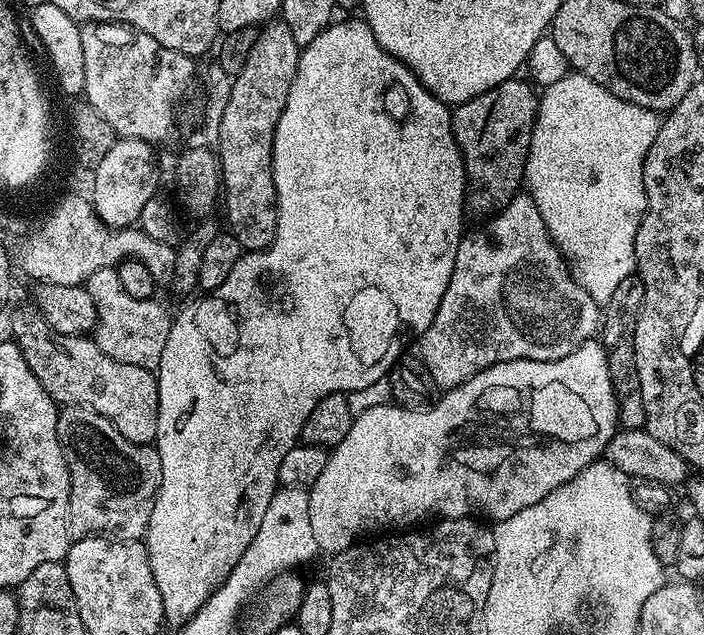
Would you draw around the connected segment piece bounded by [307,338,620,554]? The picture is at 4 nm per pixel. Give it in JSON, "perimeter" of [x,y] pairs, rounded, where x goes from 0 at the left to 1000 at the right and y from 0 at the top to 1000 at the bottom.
{"perimeter":[[[851,534],[832,535],[817,548],[804,564],[764,570],[763,567],[726,567],[707,570],[695,580],[686,580],[673,589],[652,611],[632,616],[612,643],[587,646],[570,643],[553,633],[543,639],[531,639],[511,655],[504,657],[486,696],[466,713],[463,740],[452,751],[442,769],[436,770],[440,784],[440,828],[446,835],[446,854],[456,871],[476,872],[490,869],[493,863],[507,855],[516,838],[528,838],[533,831],[557,831],[551,835],[580,835],[595,819],[607,813],[629,816],[632,819],[656,819],[661,816],[686,816],[693,822],[709,822],[736,809],[736,803],[747,803],[747,797],[759,797],[759,791],[770,791],[776,778],[793,772],[804,759],[810,759],[828,737],[837,737],[854,723],[855,713],[862,707],[865,696],[878,679],[881,643],[875,638],[872,608],[866,602],[866,583],[861,570],[861,551]]]}

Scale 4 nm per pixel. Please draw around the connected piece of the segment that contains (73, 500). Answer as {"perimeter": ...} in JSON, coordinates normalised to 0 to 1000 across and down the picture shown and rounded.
{"perimeter":[[[91,639],[84,644],[84,650],[82,690],[85,691],[85,699],[91,704],[91,715],[97,721],[97,745],[99,746],[99,803],[97,805],[97,811],[99,814],[101,836],[109,846],[146,841],[166,850],[199,850],[209,839],[213,809],[219,803],[219,791],[222,789],[222,780],[230,759],[230,728],[220,704],[216,699],[192,699],[179,690],[173,690],[173,683],[168,683],[163,671],[149,655],[139,652],[132,643]]]}

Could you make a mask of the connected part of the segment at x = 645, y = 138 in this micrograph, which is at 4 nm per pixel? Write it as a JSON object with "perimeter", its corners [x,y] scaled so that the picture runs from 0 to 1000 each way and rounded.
{"perimeter":[[[820,112],[777,134],[767,151],[767,172],[761,176],[761,197],[744,263],[747,302],[764,324],[776,362],[795,389],[813,433],[854,482],[872,469],[878,444],[899,433],[903,419],[901,375],[920,317],[915,304],[915,257],[923,230],[929,230],[929,217],[935,217],[939,194],[933,178],[878,154]]]}

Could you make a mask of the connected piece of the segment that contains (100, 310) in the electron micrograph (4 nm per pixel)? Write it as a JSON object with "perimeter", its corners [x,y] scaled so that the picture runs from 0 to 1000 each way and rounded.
{"perimeter":[[[163,422],[134,425],[122,452],[128,469],[134,469],[134,534],[139,551],[145,551],[145,557],[156,557],[156,564],[175,573],[202,576],[212,583],[226,581],[230,551],[236,545],[236,531],[241,528],[241,513],[247,502],[246,493],[239,493],[226,479],[226,471],[185,469],[185,463],[173,457],[173,444],[168,444]]]}

